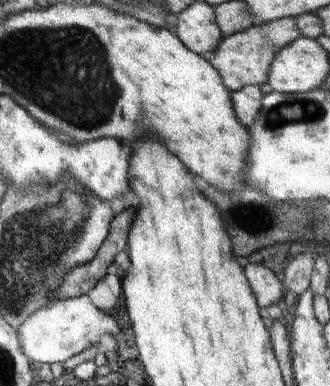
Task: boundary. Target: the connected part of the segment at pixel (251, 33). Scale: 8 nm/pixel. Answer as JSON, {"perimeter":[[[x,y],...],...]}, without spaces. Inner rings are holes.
{"perimeter":[[[294,18],[274,20],[266,24],[257,24],[244,30],[236,32],[228,37],[223,37],[214,52],[208,52],[203,58],[218,72],[220,80],[230,91],[238,91],[247,85],[260,85],[268,80],[272,58],[280,48],[291,44],[294,40],[301,38]]]}

